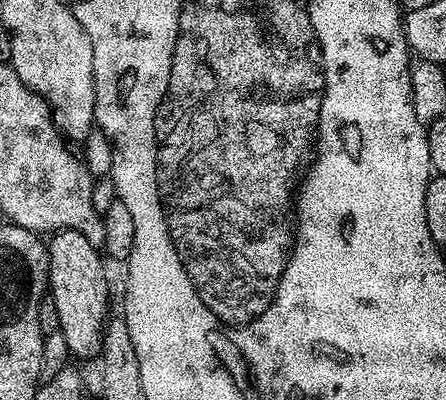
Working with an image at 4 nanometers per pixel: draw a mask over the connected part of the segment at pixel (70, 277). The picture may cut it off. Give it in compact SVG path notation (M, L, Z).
M64 228L48 237L49 286L55 310L59 310L59 330L67 338L70 357L96 357L101 350L101 336L109 312L109 284L105 281L105 268L101 265L102 253L83 234Z

